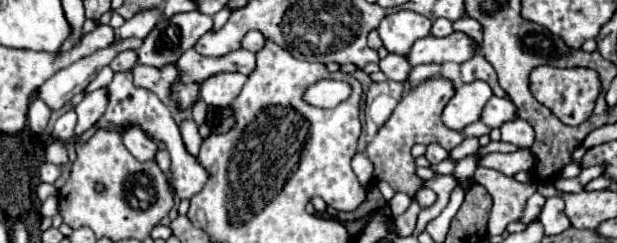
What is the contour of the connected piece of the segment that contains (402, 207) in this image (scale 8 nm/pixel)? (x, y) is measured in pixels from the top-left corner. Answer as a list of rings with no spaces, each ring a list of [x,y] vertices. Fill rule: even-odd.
[[[396,192],[396,194],[394,194],[394,198],[388,202],[388,206],[394,210],[394,214],[406,212],[410,204],[412,204],[412,198],[410,198],[408,194],[402,194],[402,192]]]

